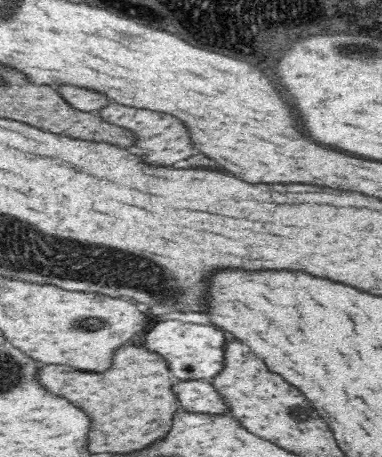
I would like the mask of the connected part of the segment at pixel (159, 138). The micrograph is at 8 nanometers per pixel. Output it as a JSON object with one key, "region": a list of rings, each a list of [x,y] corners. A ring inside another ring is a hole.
{"region":[[[109,104],[103,110],[99,110],[101,120],[117,124],[121,128],[131,130],[137,136],[137,146],[145,150],[145,154],[141,154],[141,160],[145,160],[147,164],[153,166],[171,166],[179,160],[185,160],[189,156],[195,154],[193,144],[189,140],[189,132],[185,130],[183,122],[179,122],[173,116],[161,114],[161,112],[149,112],[149,110],[139,110],[139,108],[125,108],[121,104]]]}

